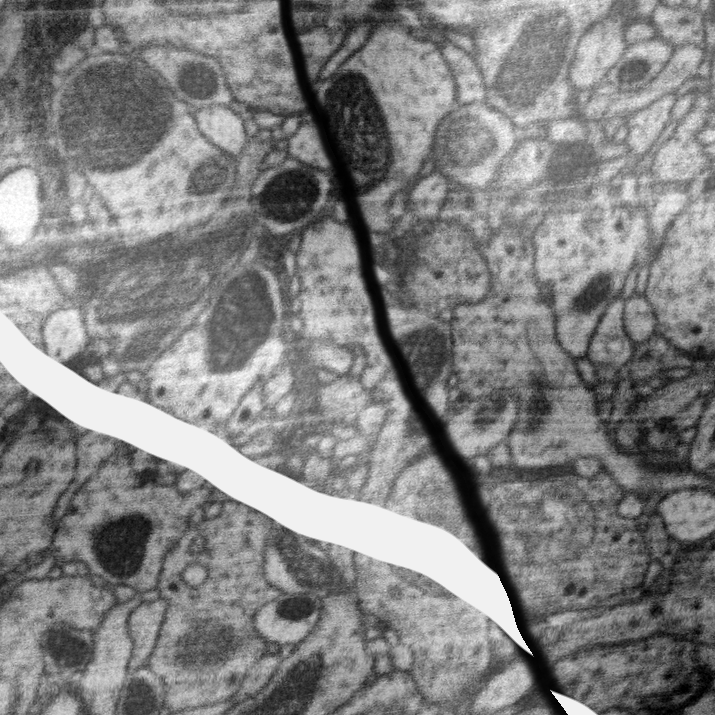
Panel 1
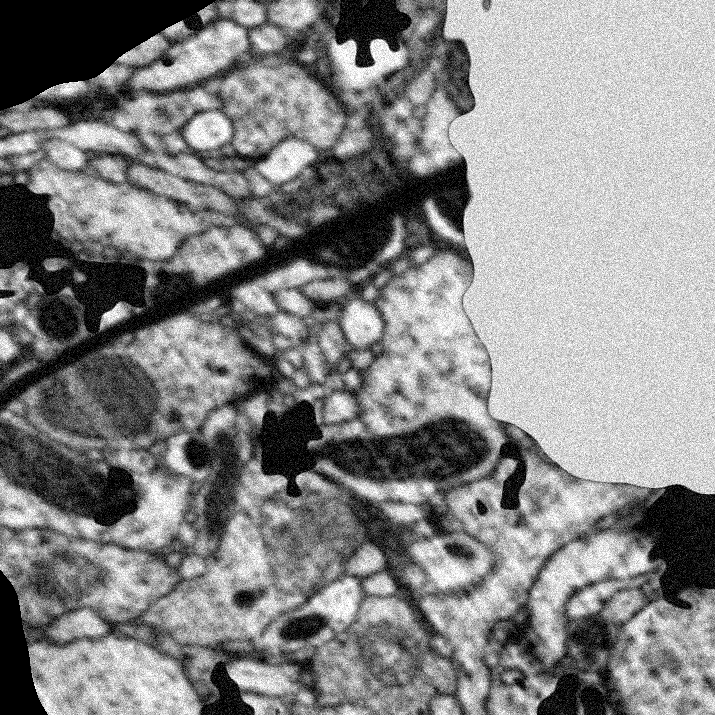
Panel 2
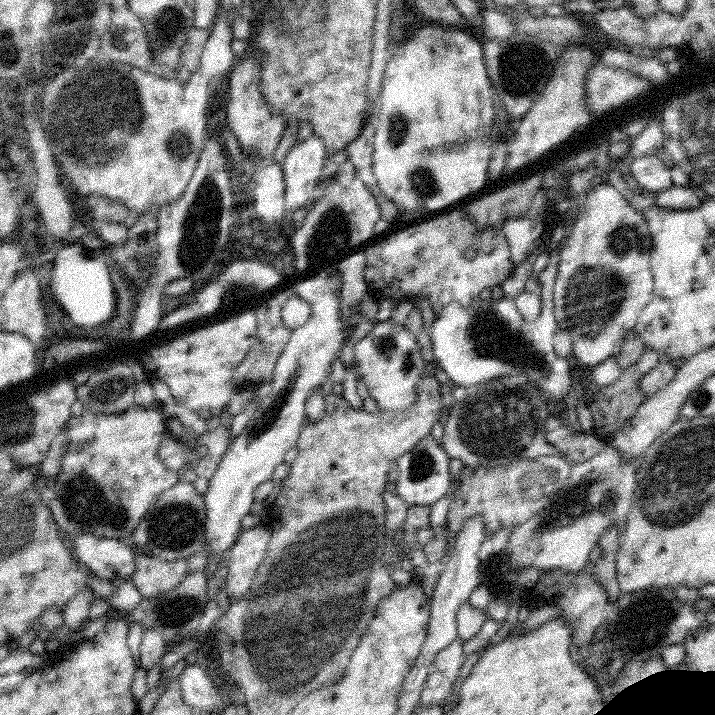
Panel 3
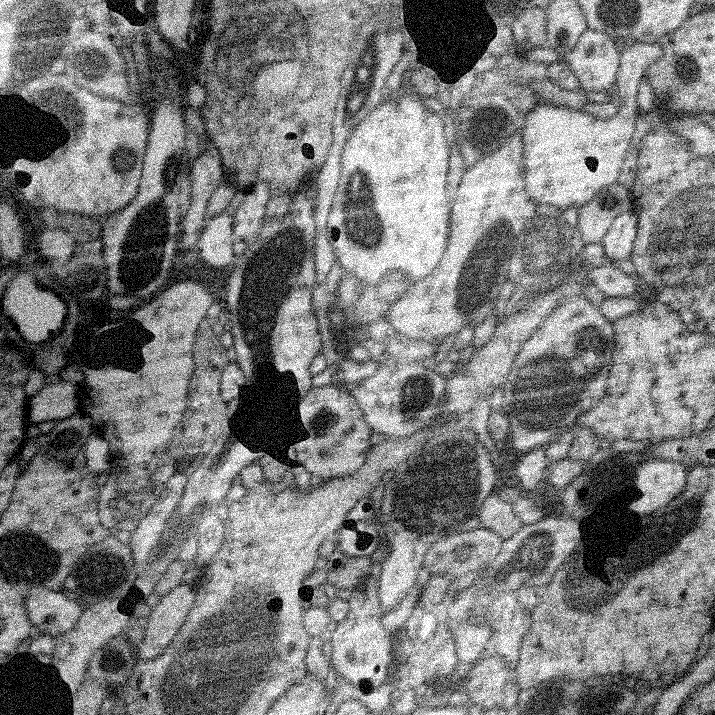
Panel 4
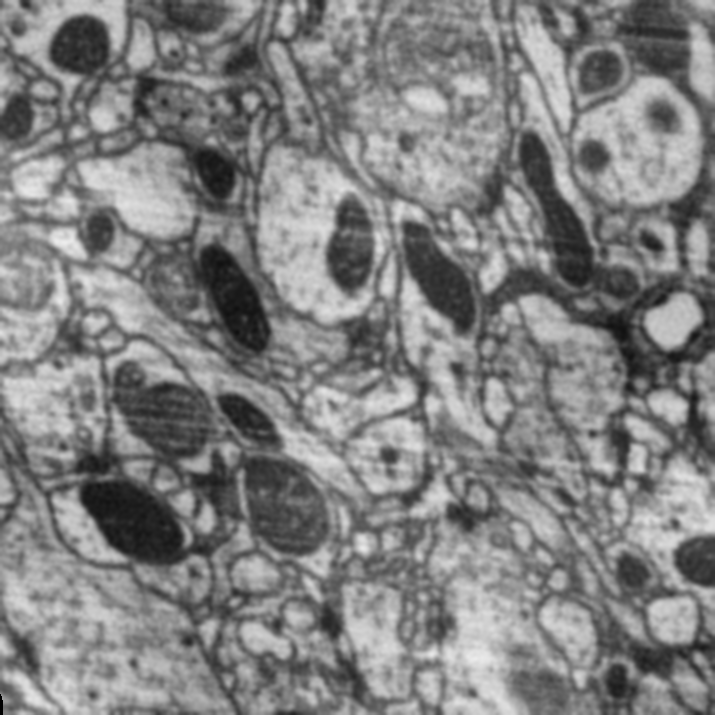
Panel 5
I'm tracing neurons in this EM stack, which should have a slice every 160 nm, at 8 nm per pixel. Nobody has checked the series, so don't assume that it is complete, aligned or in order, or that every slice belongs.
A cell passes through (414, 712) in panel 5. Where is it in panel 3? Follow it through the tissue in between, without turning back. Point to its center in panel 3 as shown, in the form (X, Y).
(444, 669)

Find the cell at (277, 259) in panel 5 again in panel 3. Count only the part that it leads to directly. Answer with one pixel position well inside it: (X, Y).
(429, 153)

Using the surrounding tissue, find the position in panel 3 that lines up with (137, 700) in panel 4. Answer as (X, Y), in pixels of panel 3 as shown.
(225, 650)

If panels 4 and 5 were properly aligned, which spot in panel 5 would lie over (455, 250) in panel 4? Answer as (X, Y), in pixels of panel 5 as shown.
(262, 275)

